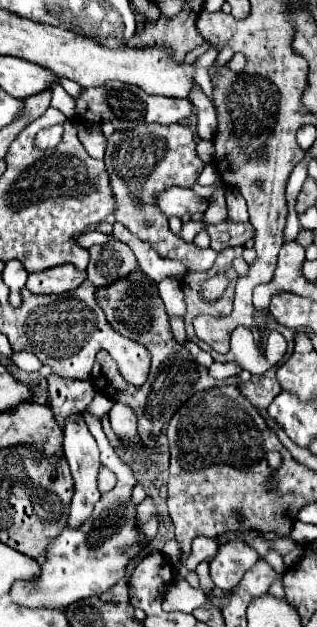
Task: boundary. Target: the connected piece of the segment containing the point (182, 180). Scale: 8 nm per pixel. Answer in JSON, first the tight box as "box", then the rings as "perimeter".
{"box":[104,123,216,271],"perimeter":[[[182,123],[172,125],[138,125],[134,129],[116,131],[108,139],[108,149],[104,157],[110,185],[116,199],[114,217],[140,241],[150,243],[150,247],[166,259],[180,261],[188,271],[208,271],[216,261],[214,249],[202,249],[194,243],[186,243],[182,237],[174,235],[168,227],[168,217],[154,205],[154,193],[168,189],[170,185],[192,187],[204,169],[202,159],[196,155],[196,143],[190,127]]]}

